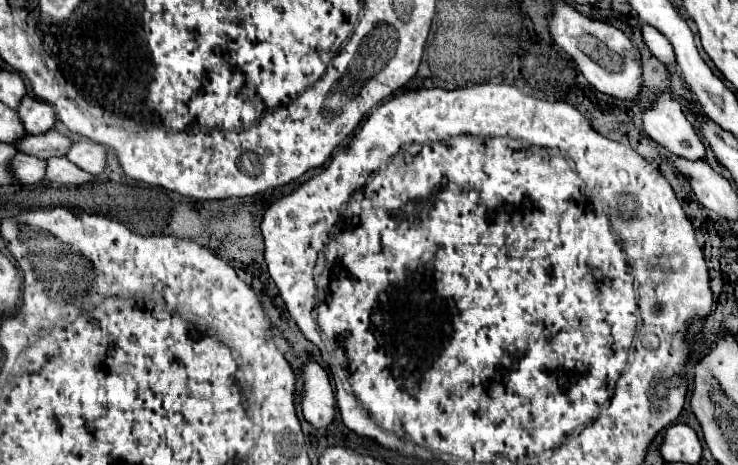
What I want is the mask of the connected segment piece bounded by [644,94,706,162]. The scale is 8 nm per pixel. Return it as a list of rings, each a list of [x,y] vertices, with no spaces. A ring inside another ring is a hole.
[[[660,94],[652,108],[644,112],[644,130],[680,158],[706,160],[706,146],[670,94]]]

